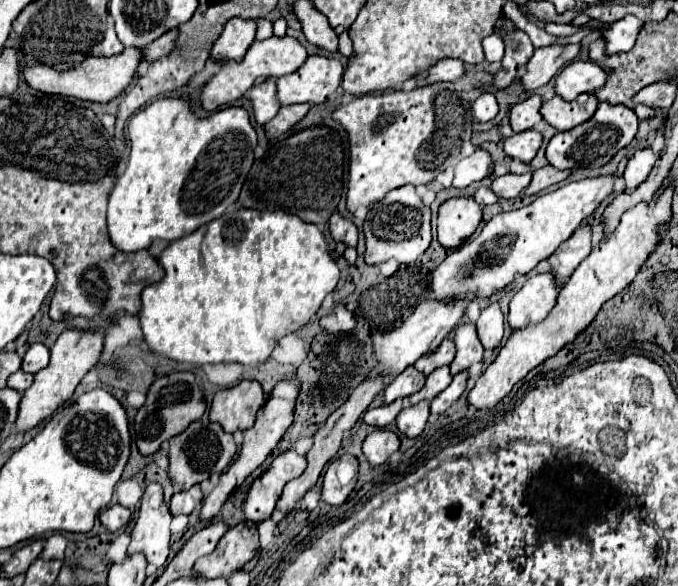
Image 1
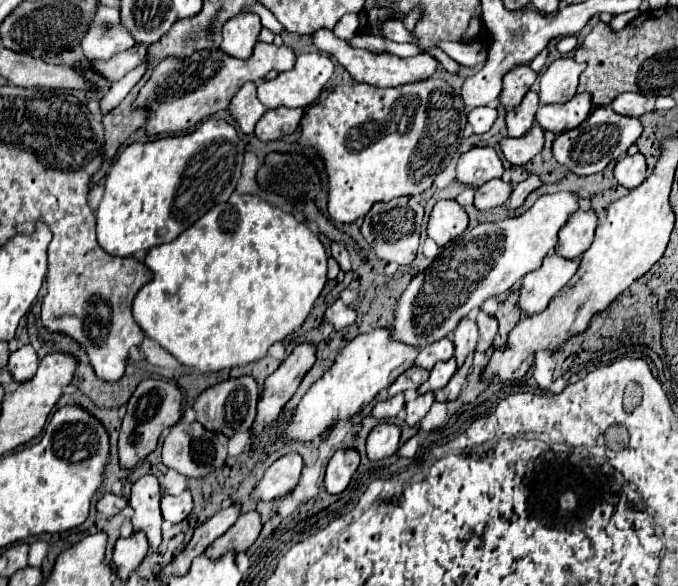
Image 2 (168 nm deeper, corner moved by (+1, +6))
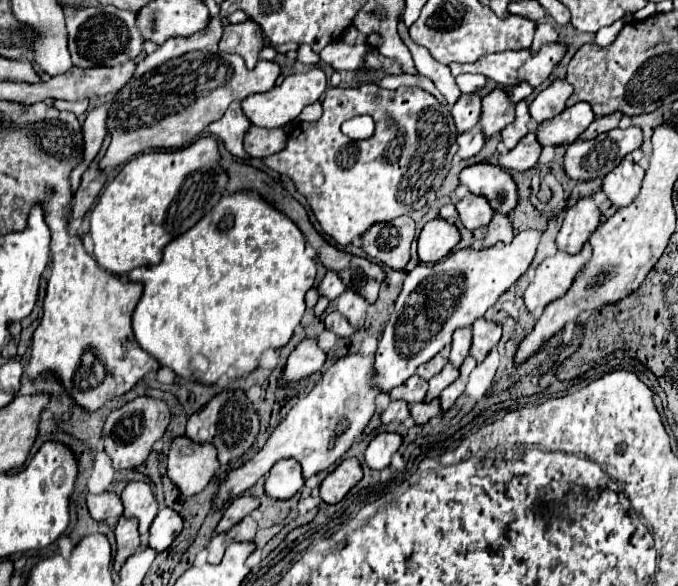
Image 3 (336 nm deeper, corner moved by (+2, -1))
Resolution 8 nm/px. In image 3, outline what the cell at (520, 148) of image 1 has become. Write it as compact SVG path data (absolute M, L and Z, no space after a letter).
M535 132L525 134L519 144L507 154L499 156L499 166L505 170L529 170L537 164L541 154L541 144L537 142Z

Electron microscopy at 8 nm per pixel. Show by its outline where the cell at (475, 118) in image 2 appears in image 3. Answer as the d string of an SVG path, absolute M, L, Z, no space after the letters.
M471 130L471 132L465 132L457 138L457 144L459 144L459 150L457 150L457 156L461 160L467 160L471 156L475 156L483 144L485 144L485 138L481 138L481 132L479 130Z

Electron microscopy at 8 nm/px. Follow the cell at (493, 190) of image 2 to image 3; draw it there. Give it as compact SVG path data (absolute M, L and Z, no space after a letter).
M465 194L465 198L461 198L455 204L455 208L457 208L461 224L469 230L487 226L493 218L493 210L491 210L489 202L485 202L485 198L475 196L475 194Z

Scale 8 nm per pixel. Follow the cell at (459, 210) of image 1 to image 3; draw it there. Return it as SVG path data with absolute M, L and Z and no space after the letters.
M443 218L431 220L423 226L419 240L417 240L419 260L425 264L439 262L459 244L459 240L461 240L461 234L451 222Z

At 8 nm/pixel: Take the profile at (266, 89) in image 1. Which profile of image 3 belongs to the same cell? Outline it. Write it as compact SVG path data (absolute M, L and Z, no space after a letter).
M233 102L221 120L207 126L207 132L211 136L215 136L229 154L233 154L241 160L247 160L249 154L245 154L243 136L245 136L245 130L249 130L249 126L251 126L249 120L245 118L245 114L241 114L239 102Z

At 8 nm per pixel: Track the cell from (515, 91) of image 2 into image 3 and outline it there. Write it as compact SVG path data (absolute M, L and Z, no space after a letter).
M497 88L481 100L479 124L485 138L491 138L511 122L513 122L513 102L509 102L505 90Z

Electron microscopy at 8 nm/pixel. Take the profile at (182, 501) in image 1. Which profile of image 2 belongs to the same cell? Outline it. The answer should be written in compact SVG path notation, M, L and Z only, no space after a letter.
M182 491L180 495L164 495L162 497L162 517L172 523L180 523L192 511L192 495L190 491Z

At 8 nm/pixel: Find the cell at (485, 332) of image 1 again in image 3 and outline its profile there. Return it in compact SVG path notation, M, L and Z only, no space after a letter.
M479 318L473 324L473 344L471 344L471 356L477 362L483 362L489 350L499 342L501 338L501 326L495 322L487 322L485 318Z

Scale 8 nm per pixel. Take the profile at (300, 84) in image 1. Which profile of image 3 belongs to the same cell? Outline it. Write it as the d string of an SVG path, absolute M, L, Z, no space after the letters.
M311 68L305 74L287 76L281 86L275 86L273 90L265 92L265 94L251 94L249 98L241 100L241 110L247 116L247 120L251 124L255 124L255 126L261 126L261 128L281 128L281 126L289 124L291 120L295 120L305 106L317 102L323 96L325 88L327 88L325 72L321 68Z

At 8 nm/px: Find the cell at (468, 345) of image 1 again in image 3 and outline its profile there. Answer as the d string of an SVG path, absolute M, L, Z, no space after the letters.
M461 328L453 334L453 344L451 344L451 356L449 362L453 366L461 366L463 360L469 354L469 346L471 346L471 328Z

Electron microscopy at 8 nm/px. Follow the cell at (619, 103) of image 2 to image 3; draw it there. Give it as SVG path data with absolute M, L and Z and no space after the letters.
M613 114L613 118L595 118L595 120L589 124L589 128L579 136L579 140L591 140L591 138L603 134L603 132L609 132L609 130L617 128L619 120L621 120L619 114Z

